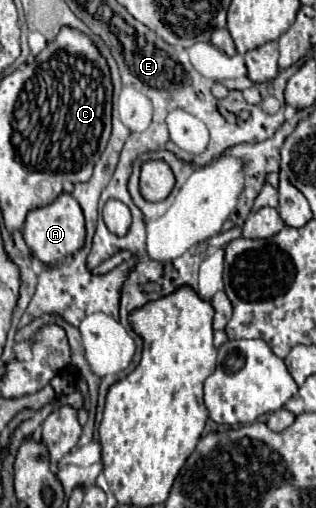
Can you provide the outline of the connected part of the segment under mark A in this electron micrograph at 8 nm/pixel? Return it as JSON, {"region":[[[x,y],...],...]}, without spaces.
{"region":[[[66,191],[60,193],[50,205],[32,209],[24,221],[24,239],[30,247],[30,253],[40,261],[44,261],[46,265],[60,263],[68,255],[78,251],[78,247],[82,247],[84,243],[84,235],[86,231],[84,231],[82,209],[78,201],[72,197],[72,193],[66,193]]]}

